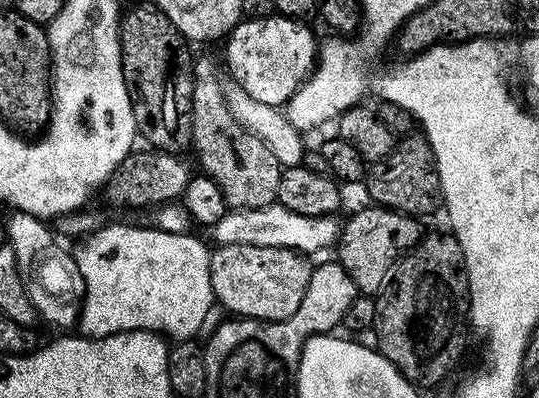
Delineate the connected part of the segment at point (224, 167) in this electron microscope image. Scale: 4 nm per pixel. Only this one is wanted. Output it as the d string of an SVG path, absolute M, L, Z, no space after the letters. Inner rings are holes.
M201 59L197 64L196 62L192 64L191 70L194 83L193 100L191 101L191 121L193 122L191 151L197 154L197 163L201 166L198 168L204 174L210 175L215 185L219 185L226 204L230 208L250 211L260 207L270 207L272 203L277 202L277 190L283 170L281 162L277 160L275 153L271 153L271 149L267 149L263 141L259 141L259 137L247 133L247 129L240 127L235 117L231 117L231 109L227 109L221 88L223 79L222 76L217 76L216 65L209 59Z

